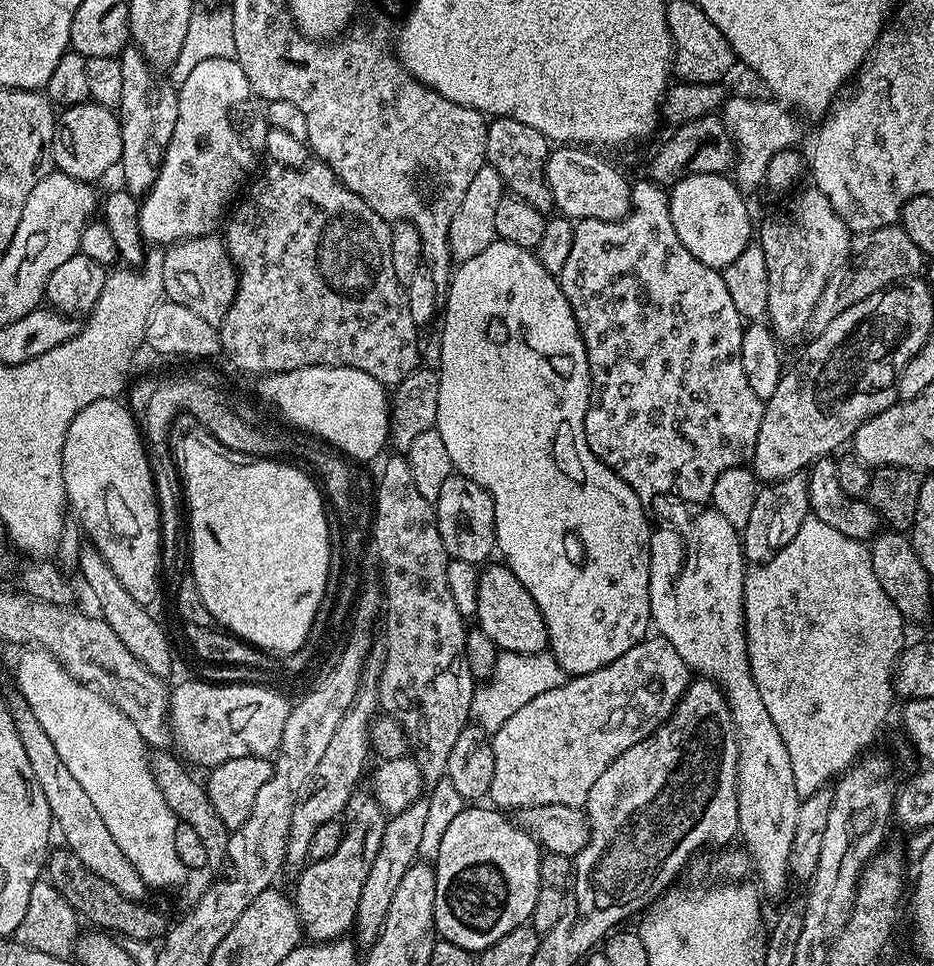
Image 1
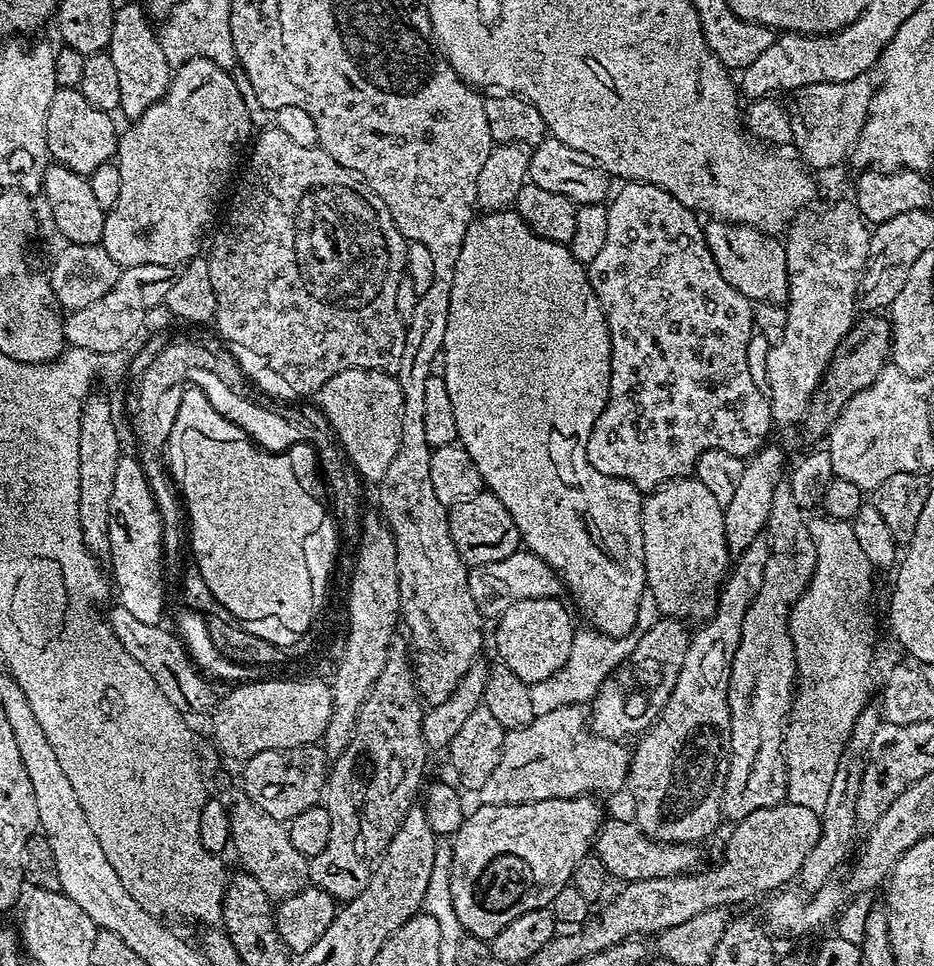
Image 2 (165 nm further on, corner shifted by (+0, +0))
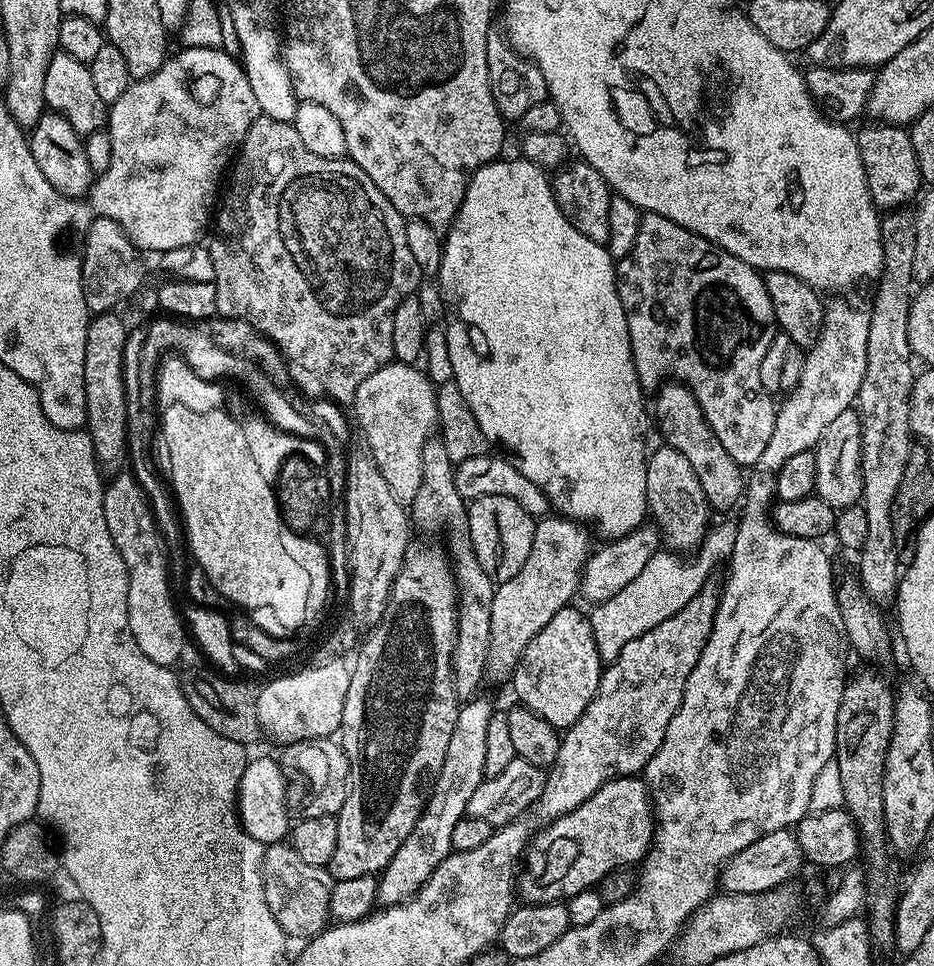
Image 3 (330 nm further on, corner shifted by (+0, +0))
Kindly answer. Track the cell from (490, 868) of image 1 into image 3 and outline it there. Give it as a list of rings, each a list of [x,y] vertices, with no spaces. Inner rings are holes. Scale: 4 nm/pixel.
[[[639,775],[620,776],[606,782],[593,796],[586,798],[582,806],[544,825],[532,837],[518,868],[519,899],[529,904],[554,904],[567,902],[574,894],[587,888],[595,889],[600,880],[606,878],[606,874],[610,874],[614,869],[639,865],[652,845],[653,831],[652,793],[643,779]]]

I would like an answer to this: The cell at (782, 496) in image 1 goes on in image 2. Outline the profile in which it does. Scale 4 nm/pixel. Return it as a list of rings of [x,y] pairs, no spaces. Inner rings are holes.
[[[767,539],[755,540],[735,559],[730,575],[725,579],[720,596],[716,599],[714,614],[688,641],[686,658],[682,658],[682,670],[678,670],[678,682],[674,682],[674,690],[670,690],[666,706],[651,728],[635,741],[636,749],[630,752],[626,792],[632,795],[632,800],[636,803],[634,823],[657,844],[696,844],[706,839],[722,821],[730,746],[730,670],[734,654],[738,652],[738,642],[742,638],[742,622],[746,618],[746,612],[756,604],[758,590],[762,590],[769,547]]]

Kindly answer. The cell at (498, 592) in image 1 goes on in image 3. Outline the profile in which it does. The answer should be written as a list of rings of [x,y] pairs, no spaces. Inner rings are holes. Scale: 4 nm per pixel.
[[[569,606],[558,610],[542,630],[526,646],[520,665],[512,674],[510,687],[516,691],[521,705],[529,708],[550,722],[557,730],[566,730],[578,718],[582,718],[582,710],[590,706],[594,694],[600,685],[602,661],[596,645],[596,632],[592,629],[592,621],[576,609]]]

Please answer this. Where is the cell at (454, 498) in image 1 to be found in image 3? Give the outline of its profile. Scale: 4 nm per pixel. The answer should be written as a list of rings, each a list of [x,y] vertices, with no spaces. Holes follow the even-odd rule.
[[[502,494],[483,496],[468,504],[468,533],[478,558],[478,566],[493,583],[501,584],[514,578],[521,570],[530,554],[530,545],[534,542],[536,520],[514,498]]]

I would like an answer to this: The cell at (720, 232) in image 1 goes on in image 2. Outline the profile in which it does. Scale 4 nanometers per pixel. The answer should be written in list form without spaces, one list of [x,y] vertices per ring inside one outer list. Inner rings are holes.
[[[715,218],[707,223],[703,225],[704,237],[722,278],[750,301],[787,305],[790,282],[783,243],[775,235],[759,232],[745,224],[730,224]]]

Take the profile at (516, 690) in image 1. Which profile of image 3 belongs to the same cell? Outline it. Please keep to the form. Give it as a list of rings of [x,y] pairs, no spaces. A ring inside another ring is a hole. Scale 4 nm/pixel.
[[[732,518],[721,519],[724,521],[717,528],[716,525],[709,527],[703,544],[691,558],[681,558],[671,550],[656,552],[654,558],[646,562],[645,569],[638,578],[627,583],[608,601],[597,603],[592,608],[590,619],[592,629],[596,632],[596,645],[601,661],[616,660],[618,654],[622,654],[622,646],[626,646],[626,642],[634,642],[634,638],[646,634],[646,630],[654,630],[658,622],[666,622],[666,618],[678,614],[678,610],[682,610],[682,606],[686,606],[690,598],[704,589],[705,584],[709,583],[711,576],[708,575],[711,574],[712,567],[719,562],[720,556],[727,557],[734,546],[737,521],[728,519]]]

